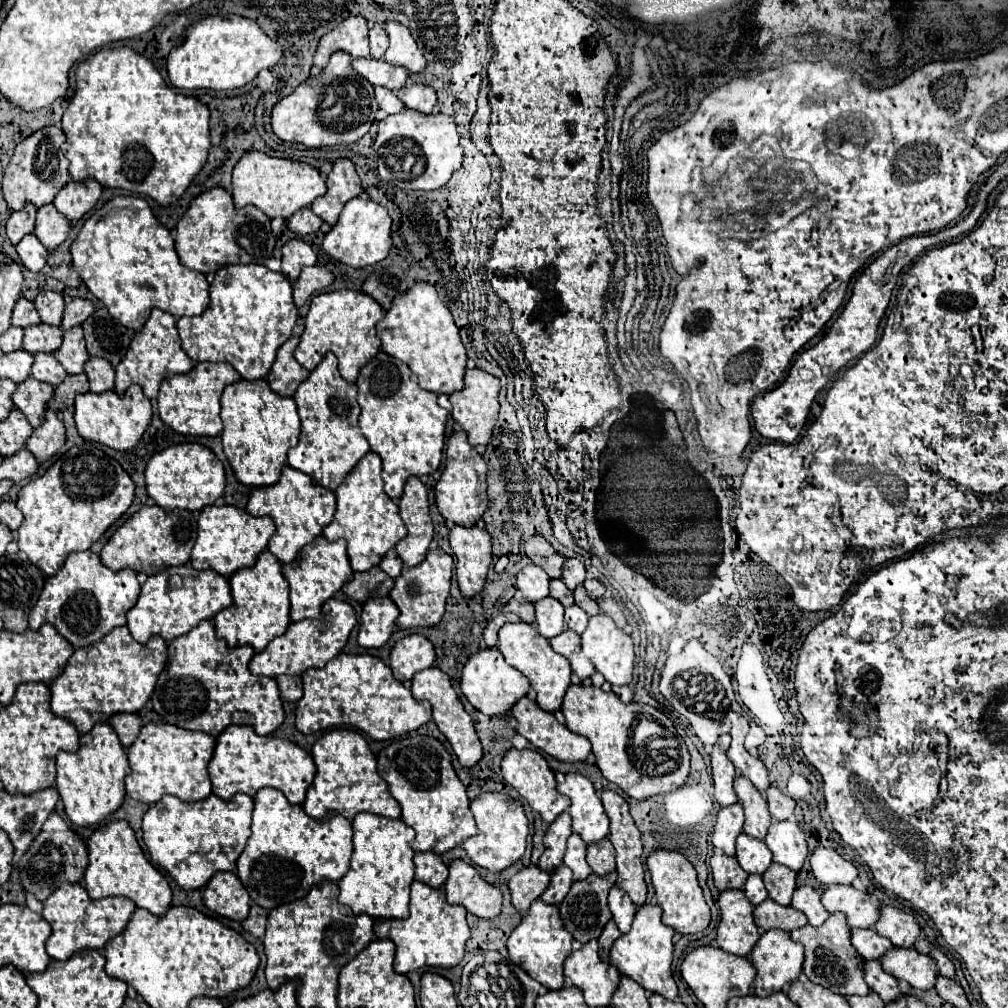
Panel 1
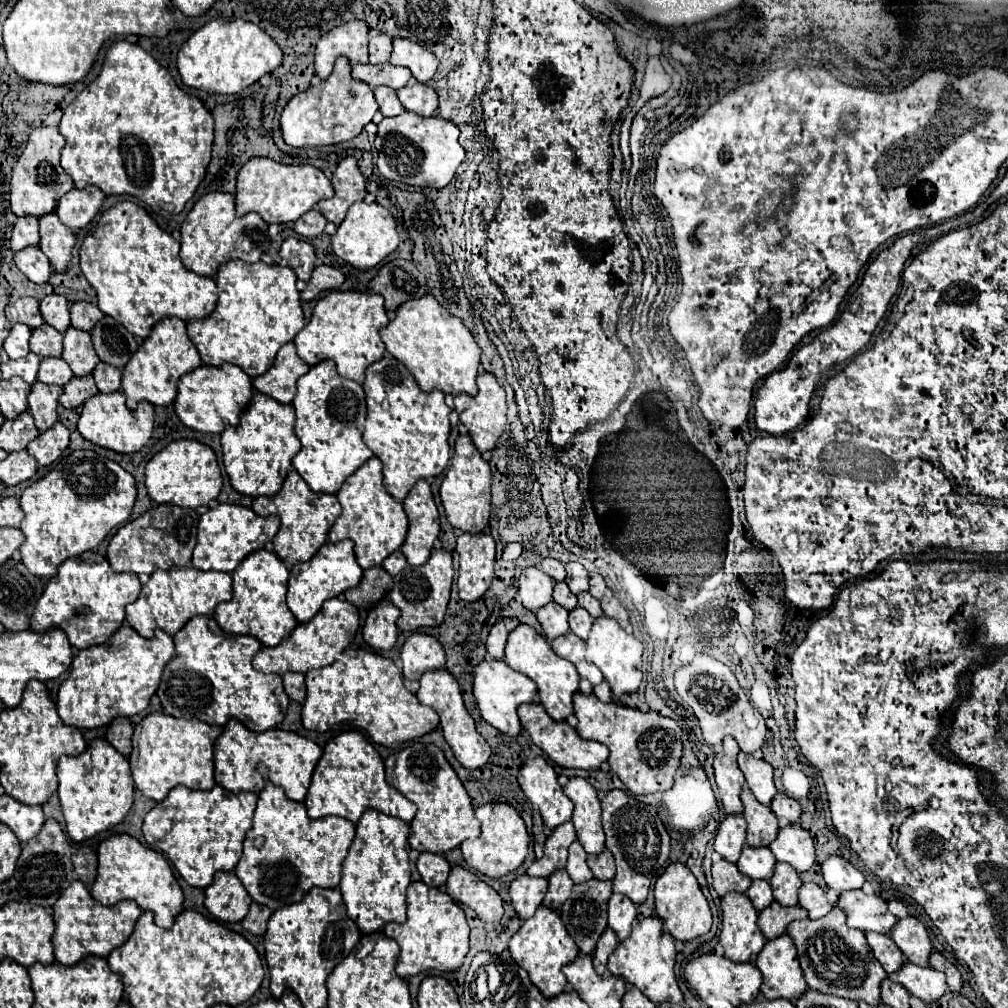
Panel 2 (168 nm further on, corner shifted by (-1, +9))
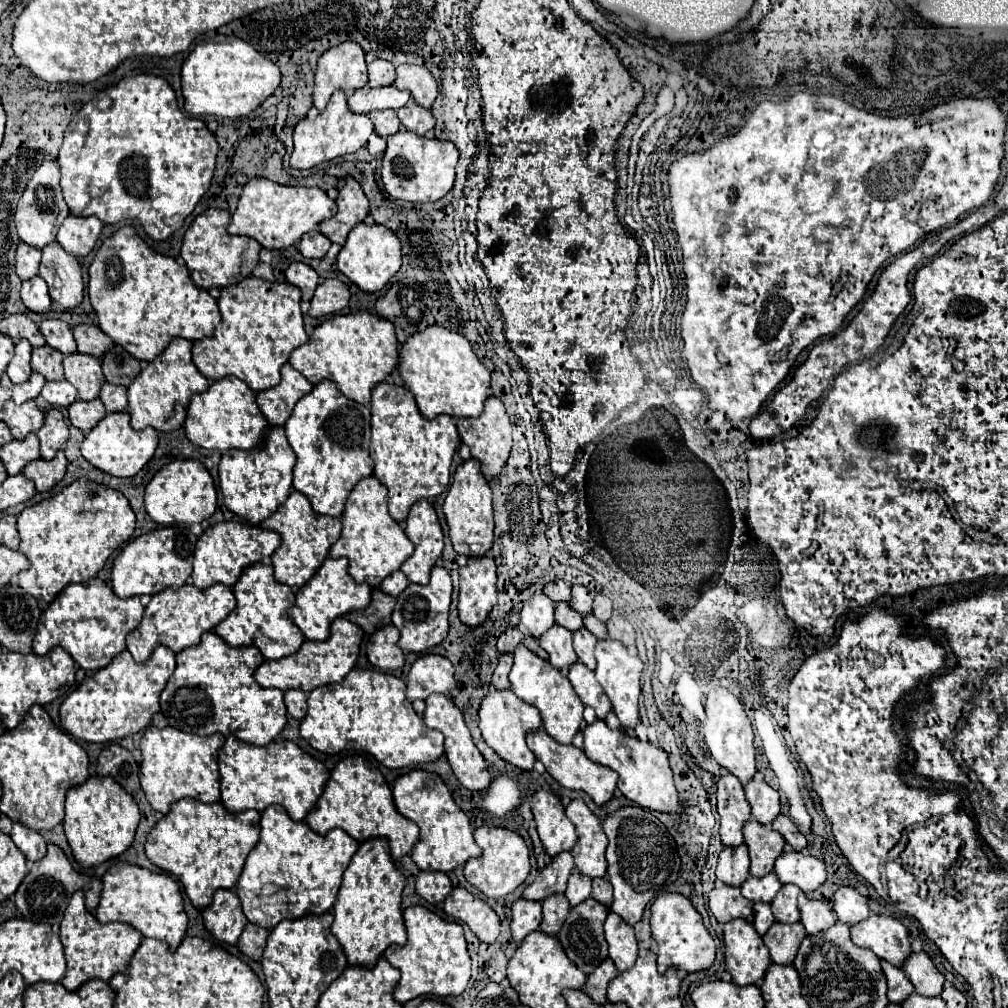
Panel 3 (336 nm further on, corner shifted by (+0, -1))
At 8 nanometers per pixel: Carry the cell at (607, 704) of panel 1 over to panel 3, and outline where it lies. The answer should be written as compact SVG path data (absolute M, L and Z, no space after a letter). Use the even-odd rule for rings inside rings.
M601 719L587 725L583 729L583 735L585 735L585 743L583 743L585 755L591 761L607 765L619 773L617 787L627 799L651 811L673 813L679 809L679 797L673 785L671 765L667 753L661 747L655 747L651 741L641 741L637 737L631 737L623 729L609 729L607 723Z

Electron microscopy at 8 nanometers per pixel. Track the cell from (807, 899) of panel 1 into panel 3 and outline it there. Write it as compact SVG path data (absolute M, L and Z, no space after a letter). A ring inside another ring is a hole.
M809 899L803 907L801 907L801 923L805 925L809 935L815 935L823 929L829 929L831 925L835 925L837 917L833 913L833 909L817 899Z

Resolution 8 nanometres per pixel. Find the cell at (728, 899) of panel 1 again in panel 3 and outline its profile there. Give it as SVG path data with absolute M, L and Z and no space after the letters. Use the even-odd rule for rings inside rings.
M741 917L735 921L727 921L723 925L723 941L725 941L725 965L727 965L727 971L731 973L731 979L737 985L757 983L765 975L771 959L765 943L761 941L761 935L755 931L751 921L743 921Z

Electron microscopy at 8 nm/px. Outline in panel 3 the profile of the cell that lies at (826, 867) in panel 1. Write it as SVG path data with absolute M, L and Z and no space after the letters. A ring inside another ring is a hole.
M841 885L833 893L833 911L837 919L847 925L855 925L869 915L867 899L855 887L845 887L845 885Z

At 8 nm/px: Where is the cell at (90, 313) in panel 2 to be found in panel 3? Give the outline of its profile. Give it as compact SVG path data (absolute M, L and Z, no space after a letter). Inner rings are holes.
M77 325L73 327L73 335L77 341L77 351L93 357L101 357L113 345L113 341L97 325Z

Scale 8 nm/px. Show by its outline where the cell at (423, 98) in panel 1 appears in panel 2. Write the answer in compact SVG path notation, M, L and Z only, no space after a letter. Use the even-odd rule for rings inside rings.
M414 83L398 91L398 99L406 111L412 111L420 117L432 117L438 109L438 95L430 85Z

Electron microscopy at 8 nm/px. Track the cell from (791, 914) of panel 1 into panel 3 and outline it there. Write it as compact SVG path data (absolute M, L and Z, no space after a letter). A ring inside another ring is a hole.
M775 921L771 925L771 929L763 935L763 943L769 949L771 961L781 963L781 965L793 963L797 947L805 935L807 935L807 931L803 929L801 923L783 925L783 923Z

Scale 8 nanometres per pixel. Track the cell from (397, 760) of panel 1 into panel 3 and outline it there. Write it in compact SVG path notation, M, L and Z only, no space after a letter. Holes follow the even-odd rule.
M413 769L397 777L393 783L393 799L397 811L419 825L419 841L411 851L411 859L419 869L447 873L457 865L465 865L469 857L481 855L481 849L473 841L473 829L467 815L457 807L451 791L437 773Z

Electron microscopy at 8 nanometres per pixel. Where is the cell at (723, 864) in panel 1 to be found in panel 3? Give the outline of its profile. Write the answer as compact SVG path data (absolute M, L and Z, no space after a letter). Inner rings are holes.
M719 879L715 881L713 891L709 893L709 909L719 923L727 923L735 917L747 919L753 915L753 903L741 895L741 889L723 885Z

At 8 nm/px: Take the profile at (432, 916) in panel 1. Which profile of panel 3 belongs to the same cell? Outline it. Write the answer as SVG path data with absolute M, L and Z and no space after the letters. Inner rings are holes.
M411 905L403 911L405 927L407 927L407 943L391 945L383 953L383 957L401 971L401 979L393 991L393 997L399 1003L405 1003L419 995L459 995L467 987L471 979L471 961L467 953L467 943L463 935L463 927L455 921L445 921L433 911Z

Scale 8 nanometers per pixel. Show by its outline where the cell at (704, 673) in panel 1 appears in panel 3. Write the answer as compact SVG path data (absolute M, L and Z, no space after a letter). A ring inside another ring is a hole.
M715 687L709 691L705 699L707 715L711 713L711 719L699 719L695 725L699 725L699 733L703 735L703 741L707 749L711 751L713 759L725 767L729 773L735 773L741 783L749 781L755 775L755 747L753 747L753 729L751 721L745 715L743 703L725 687Z

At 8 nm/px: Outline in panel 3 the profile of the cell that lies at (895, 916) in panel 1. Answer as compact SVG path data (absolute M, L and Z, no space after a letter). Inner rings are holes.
M911 951L907 963L903 963L903 971L909 981L915 985L915 991L927 997L935 997L943 991L945 977L937 971L931 957L925 951Z

